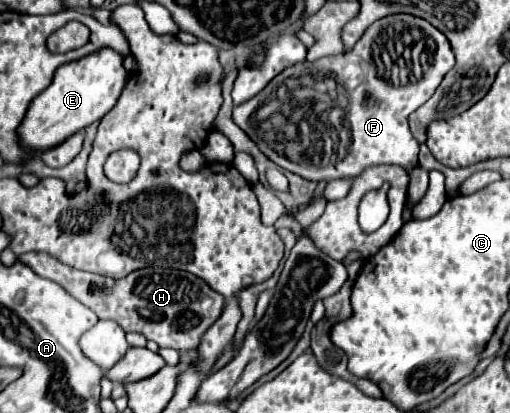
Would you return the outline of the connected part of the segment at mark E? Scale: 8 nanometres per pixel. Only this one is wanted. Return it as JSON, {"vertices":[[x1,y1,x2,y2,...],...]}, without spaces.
{"vertices":[[100,48,80,60,62,64,54,72,52,84,32,100,24,122,20,124,20,144,24,150,42,152,64,142,70,134,84,130,88,124,100,120,116,100,120,98,122,88,126,86,130,74,122,66,124,56,112,48]]}

